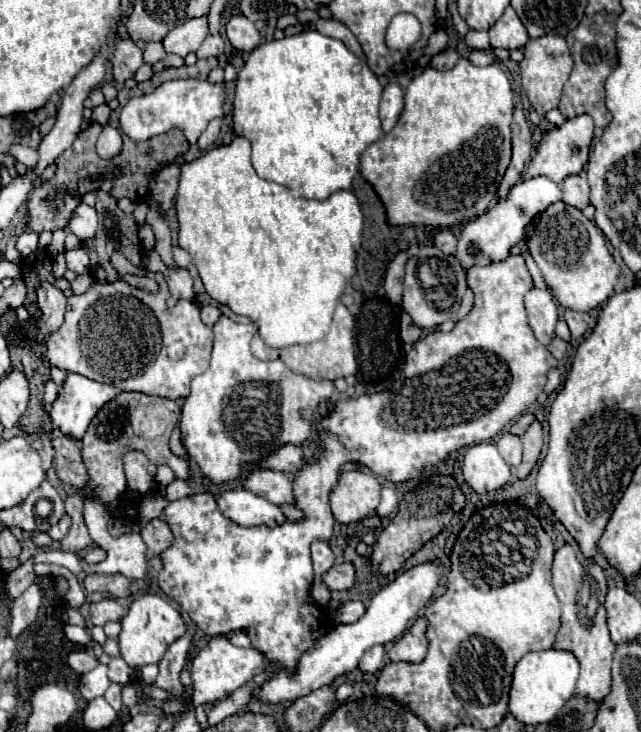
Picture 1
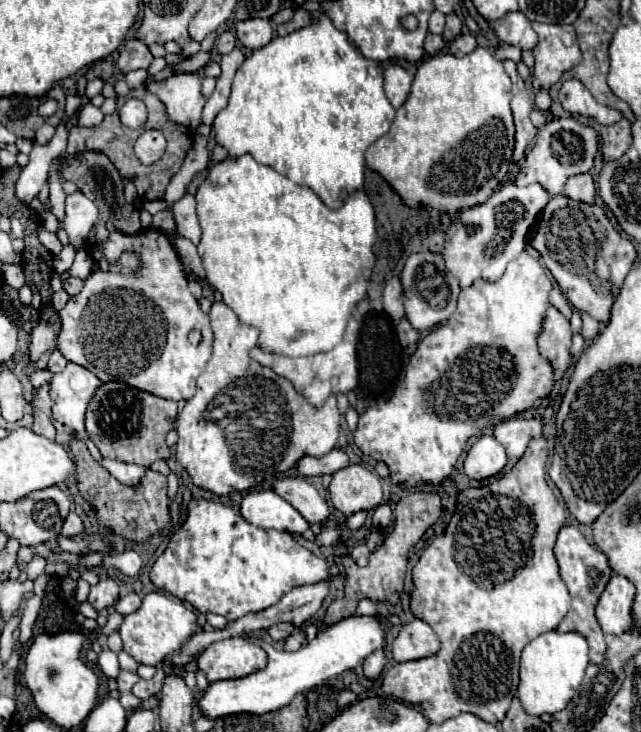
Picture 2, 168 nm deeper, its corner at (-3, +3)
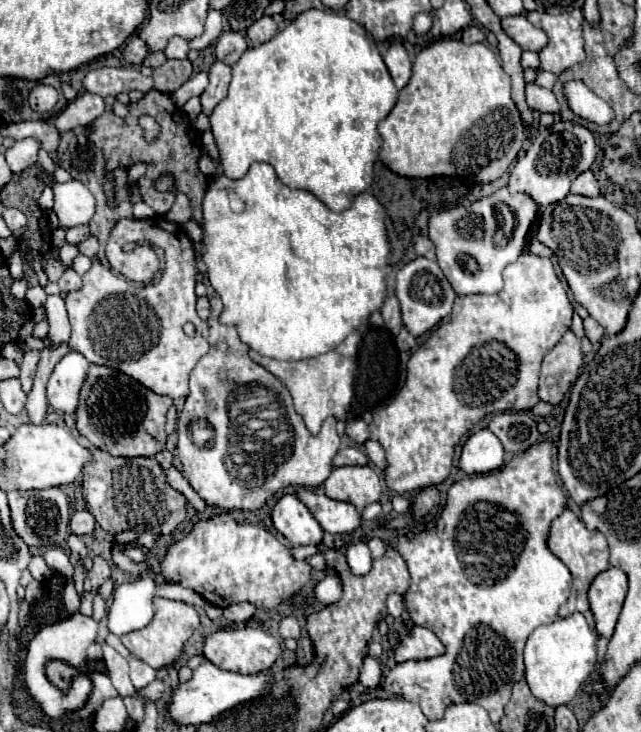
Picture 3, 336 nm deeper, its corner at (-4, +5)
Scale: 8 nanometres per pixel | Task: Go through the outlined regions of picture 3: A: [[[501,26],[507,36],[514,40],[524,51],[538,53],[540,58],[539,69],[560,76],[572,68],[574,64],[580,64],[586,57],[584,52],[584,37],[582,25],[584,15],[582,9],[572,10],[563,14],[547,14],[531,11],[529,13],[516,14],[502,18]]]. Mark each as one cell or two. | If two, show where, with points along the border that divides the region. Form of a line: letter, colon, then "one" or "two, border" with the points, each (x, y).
A: two, border (526, 13), (526, 17), (547, 38), (546, 43), (537, 52)

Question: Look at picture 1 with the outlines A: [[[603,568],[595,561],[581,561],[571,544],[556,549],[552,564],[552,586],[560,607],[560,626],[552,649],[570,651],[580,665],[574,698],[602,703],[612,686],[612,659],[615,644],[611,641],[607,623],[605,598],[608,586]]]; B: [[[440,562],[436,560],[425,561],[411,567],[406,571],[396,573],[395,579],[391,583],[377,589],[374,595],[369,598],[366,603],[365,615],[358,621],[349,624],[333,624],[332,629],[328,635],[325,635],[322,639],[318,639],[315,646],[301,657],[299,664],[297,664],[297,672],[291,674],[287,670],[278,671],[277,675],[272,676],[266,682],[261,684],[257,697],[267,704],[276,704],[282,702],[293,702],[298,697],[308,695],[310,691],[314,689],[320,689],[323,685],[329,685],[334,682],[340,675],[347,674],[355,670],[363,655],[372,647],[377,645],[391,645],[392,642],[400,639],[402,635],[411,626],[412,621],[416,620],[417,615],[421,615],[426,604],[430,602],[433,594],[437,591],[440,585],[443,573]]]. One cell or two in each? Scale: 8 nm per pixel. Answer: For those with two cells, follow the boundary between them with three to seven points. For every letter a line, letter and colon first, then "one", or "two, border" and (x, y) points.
A: one
B: one

